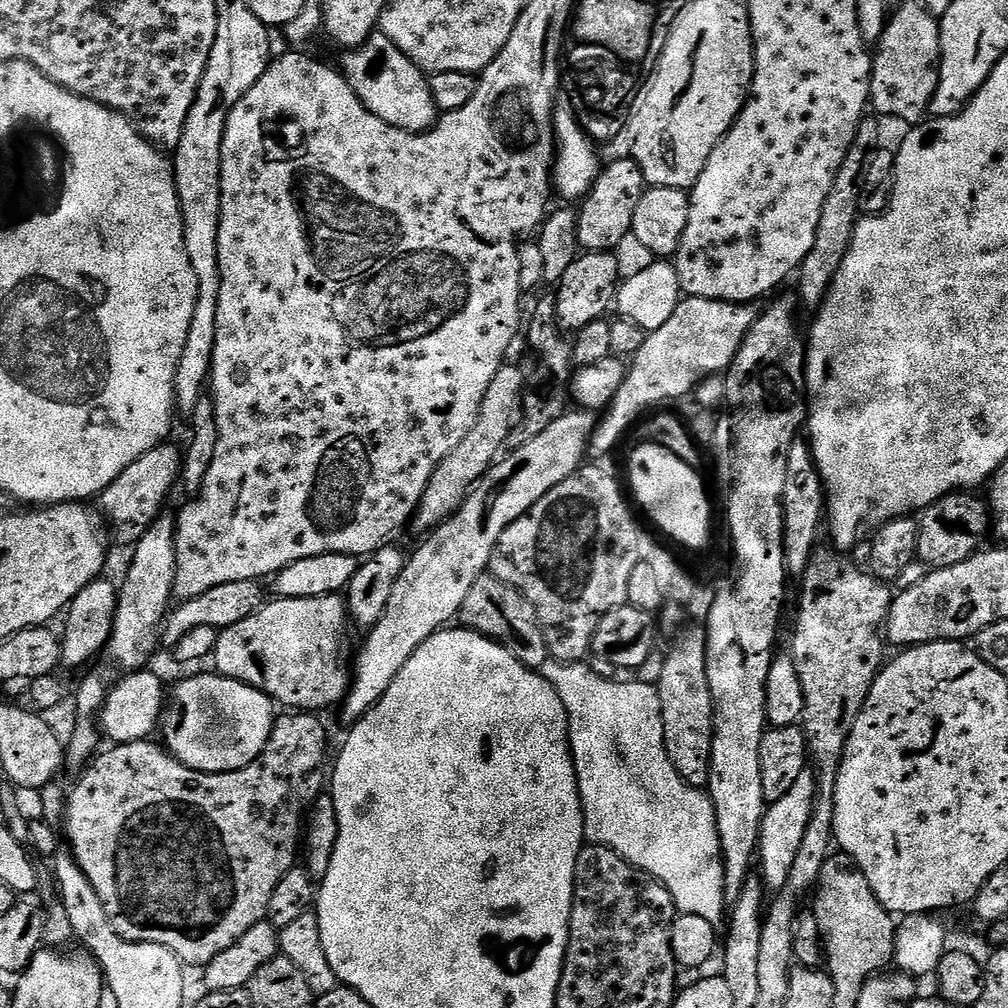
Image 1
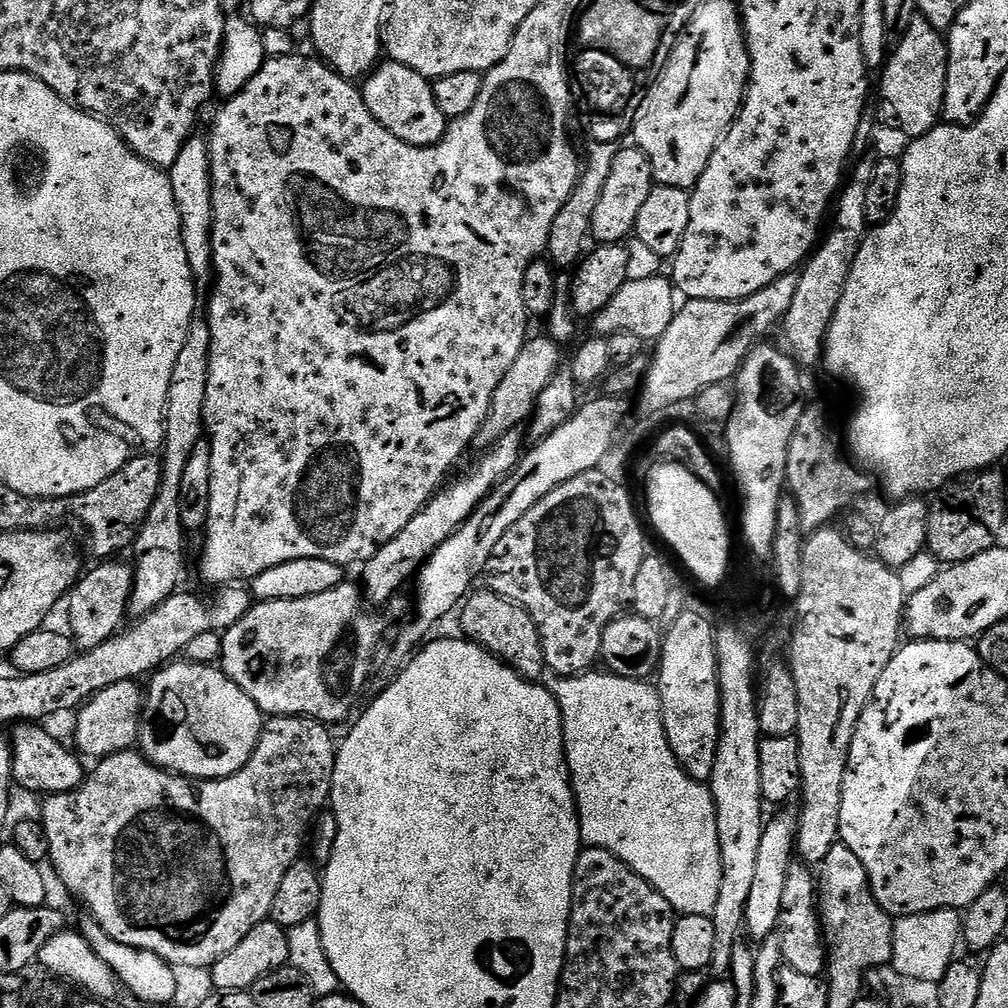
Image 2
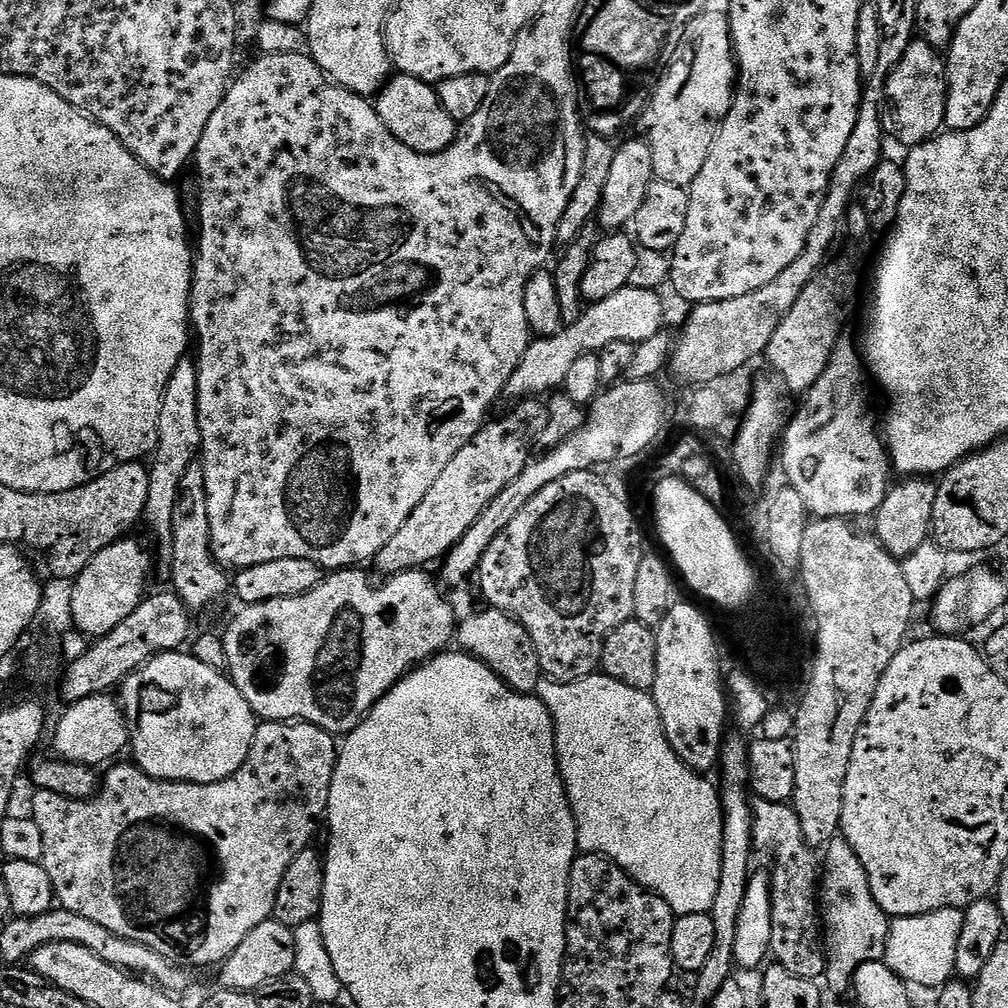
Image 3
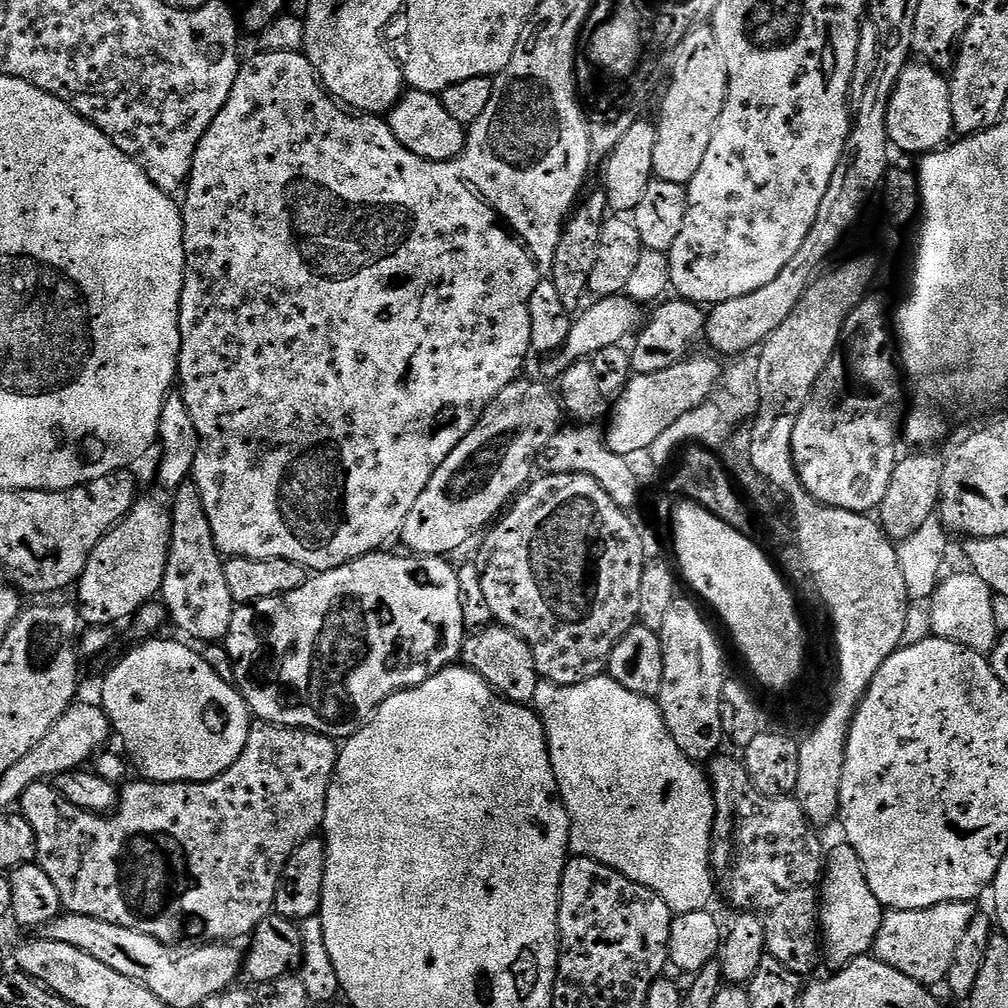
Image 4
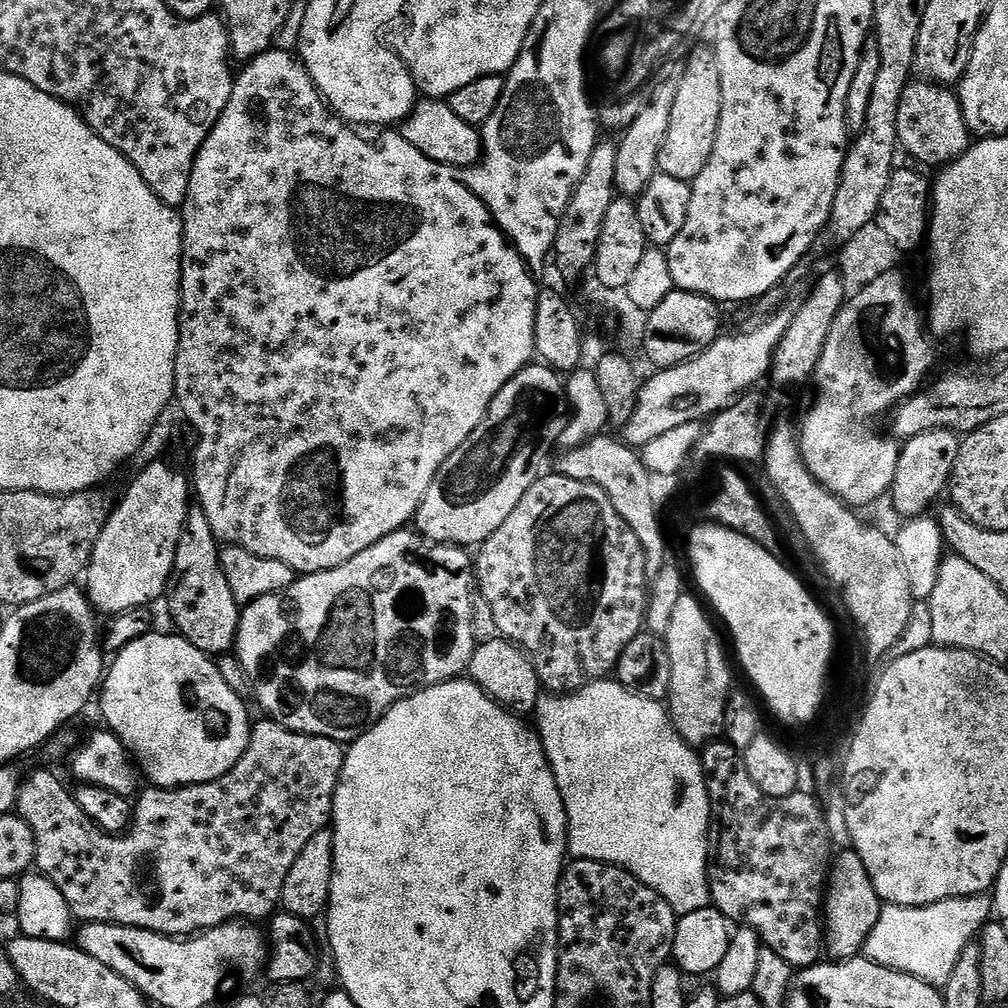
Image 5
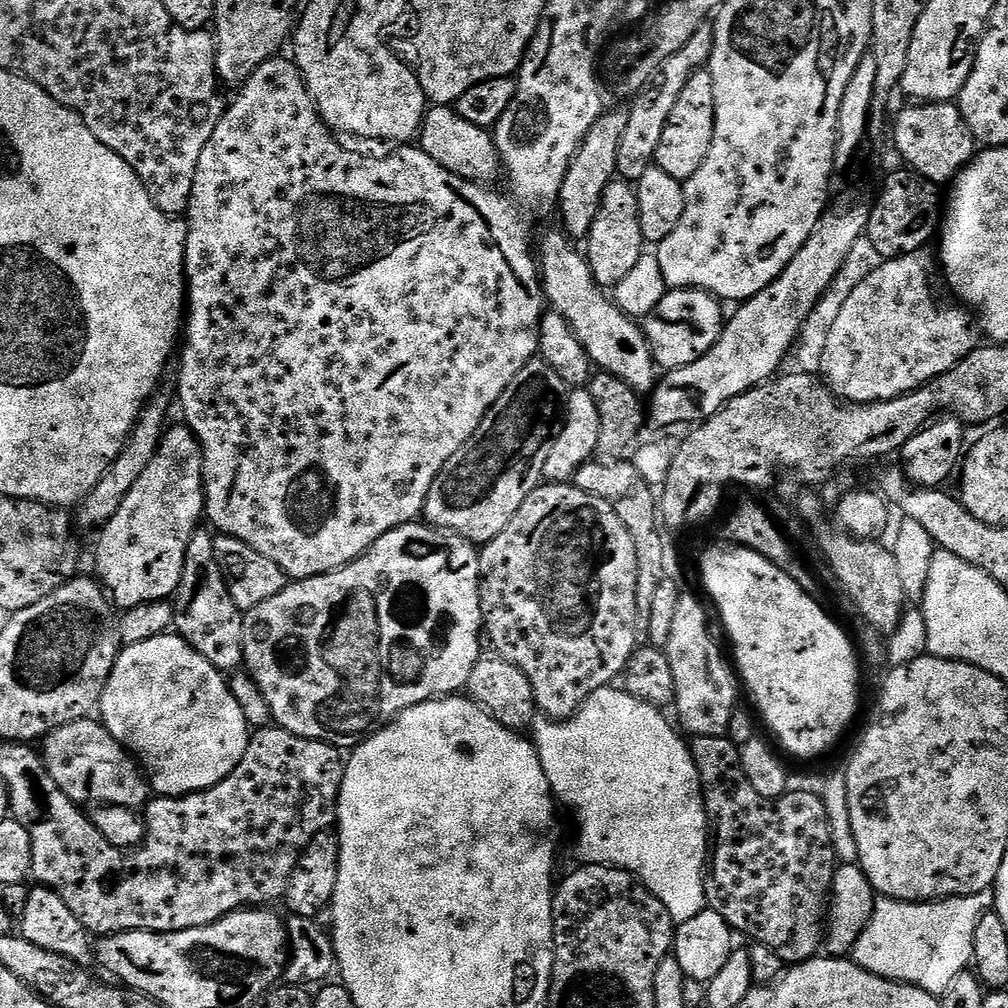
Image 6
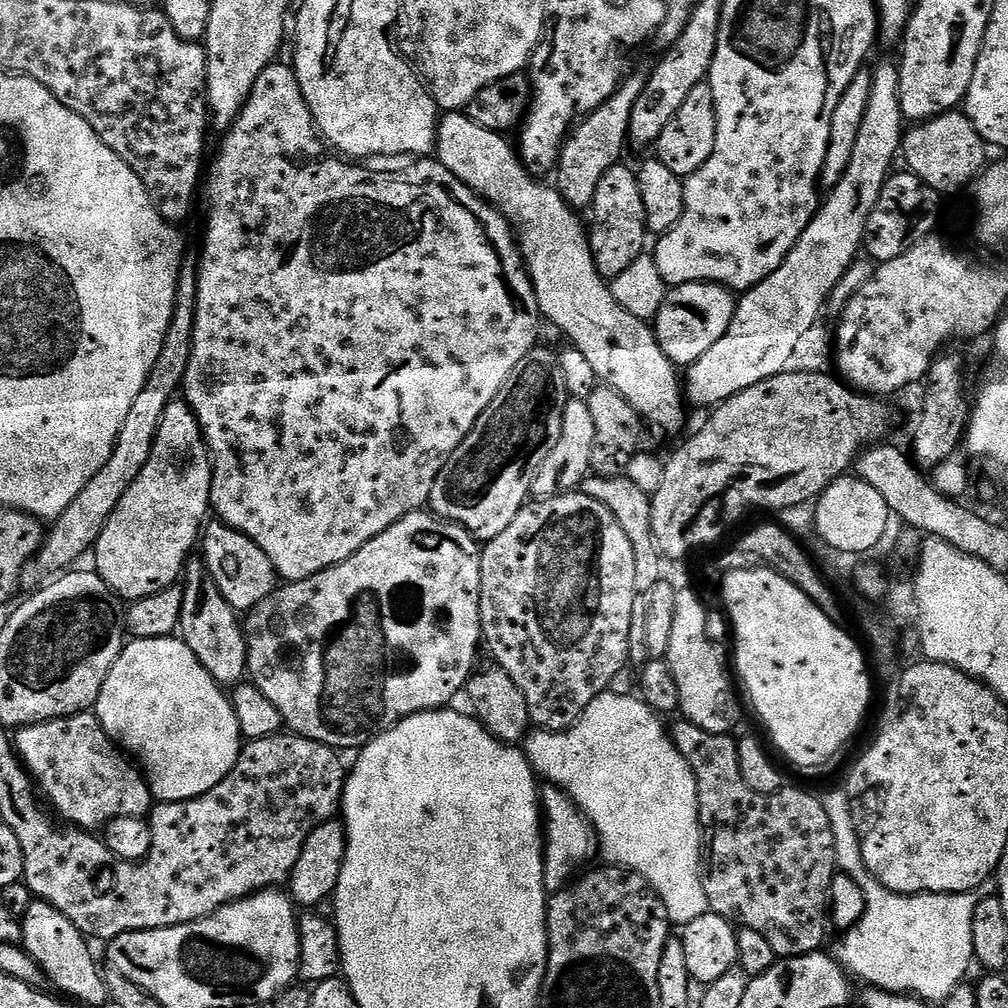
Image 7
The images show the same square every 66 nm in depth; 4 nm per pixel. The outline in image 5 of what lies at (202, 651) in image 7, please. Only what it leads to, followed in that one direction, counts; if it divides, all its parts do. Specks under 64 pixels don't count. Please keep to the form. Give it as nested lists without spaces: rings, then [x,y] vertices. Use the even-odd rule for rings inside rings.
[[[199,506],[189,507],[176,551],[174,583],[170,588],[172,620],[179,635],[213,658],[235,649],[242,611],[242,606],[230,591],[230,582],[226,582],[226,574],[222,574],[221,551],[214,530],[210,530],[210,518],[206,518]]]

